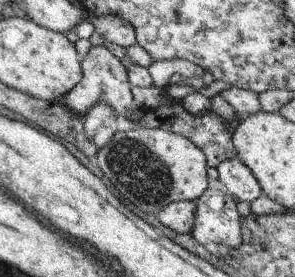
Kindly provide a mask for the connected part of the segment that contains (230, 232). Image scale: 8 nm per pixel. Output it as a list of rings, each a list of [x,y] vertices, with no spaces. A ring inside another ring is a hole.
[[[216,188],[208,189],[200,199],[196,199],[197,211],[195,214],[195,225],[190,233],[200,244],[226,244],[239,249],[243,246],[243,226],[240,226],[240,216],[236,210],[236,202],[232,195],[224,190]]]

